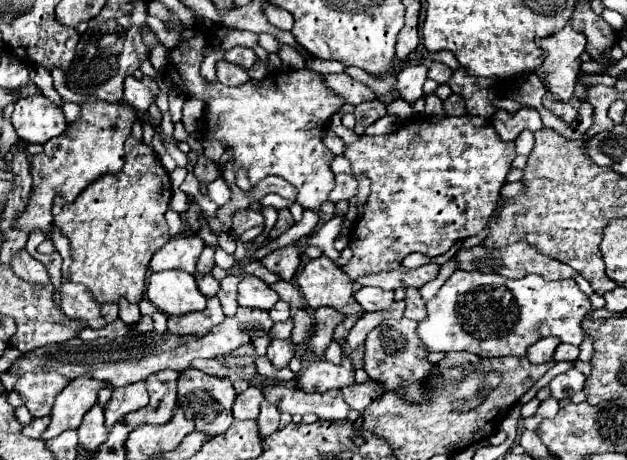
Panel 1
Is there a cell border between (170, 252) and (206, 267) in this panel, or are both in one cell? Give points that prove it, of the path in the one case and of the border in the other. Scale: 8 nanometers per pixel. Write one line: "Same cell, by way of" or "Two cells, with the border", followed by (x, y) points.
Two cells, with the border (195, 275), (197, 261), (199, 260), (199, 257), (201, 256), (201, 253), (203, 252), (203, 249), (205, 249), (206, 246)

